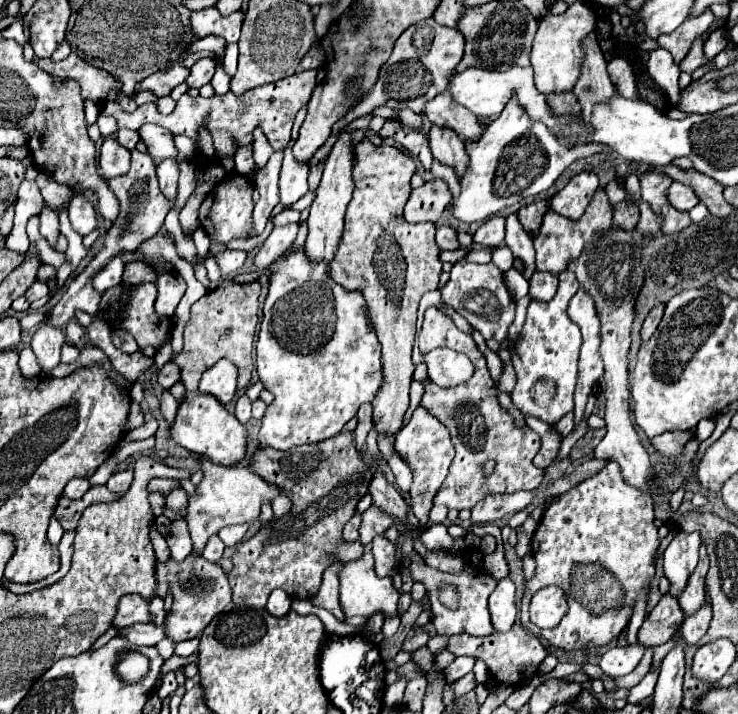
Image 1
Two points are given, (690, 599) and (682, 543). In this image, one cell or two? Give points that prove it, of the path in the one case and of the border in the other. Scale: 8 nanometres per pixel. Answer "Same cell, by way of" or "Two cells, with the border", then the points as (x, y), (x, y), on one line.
Two cells, with the border (676, 597), (684, 591), (686, 583), (688, 583), (688, 577), (691, 575), (691, 572), (695, 571), (699, 561), (699, 550), (702, 545)

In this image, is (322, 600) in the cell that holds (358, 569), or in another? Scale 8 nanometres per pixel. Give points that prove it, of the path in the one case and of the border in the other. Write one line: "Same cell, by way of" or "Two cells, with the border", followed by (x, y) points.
Two cells, with the border (344, 617), (344, 612), (341, 610), (340, 600), (338, 599), (338, 585), (340, 585), (338, 573), (341, 572), (343, 566), (345, 566), (345, 563)

